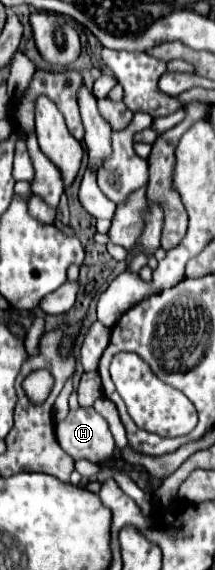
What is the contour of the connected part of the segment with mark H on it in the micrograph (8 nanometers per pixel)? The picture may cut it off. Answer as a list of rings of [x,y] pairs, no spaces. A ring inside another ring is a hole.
[[[79,407],[69,411],[69,415],[55,427],[59,445],[73,459],[89,459],[93,463],[103,463],[119,457],[109,425],[93,407]]]

